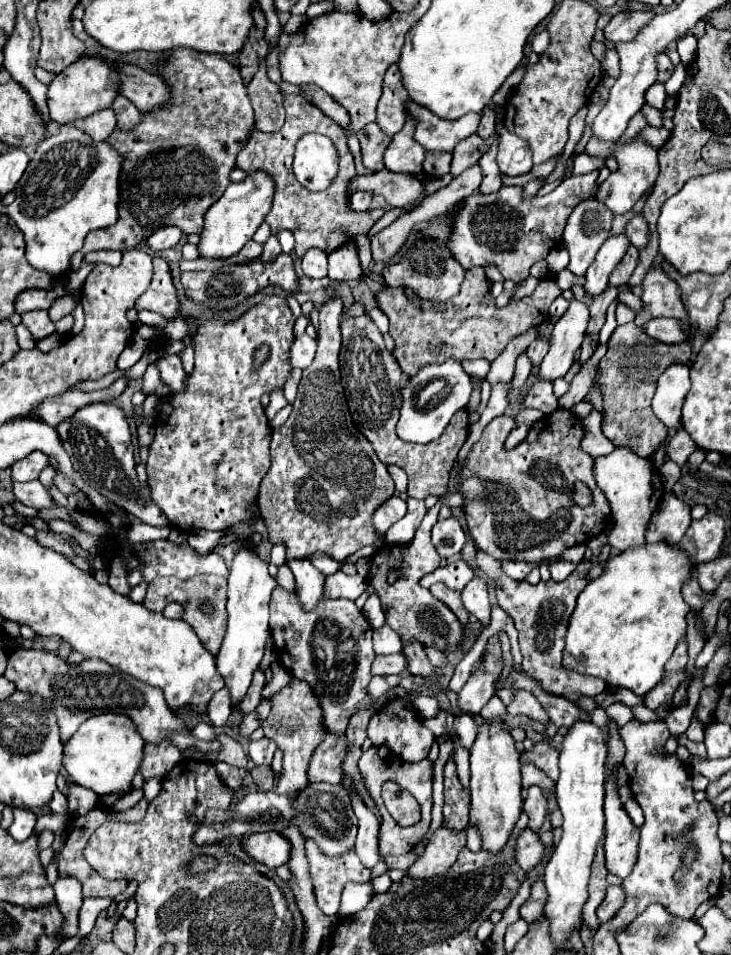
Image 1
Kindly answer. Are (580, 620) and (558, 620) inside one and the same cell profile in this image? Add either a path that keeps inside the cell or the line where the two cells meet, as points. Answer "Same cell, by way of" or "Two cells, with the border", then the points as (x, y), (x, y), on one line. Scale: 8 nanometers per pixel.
Two cells, with the border (588, 582), (582, 593), (579, 593), (575, 610), (569, 619), (569, 626), (565, 637), (565, 648), (562, 654), (562, 664), (565, 669), (587, 675)

